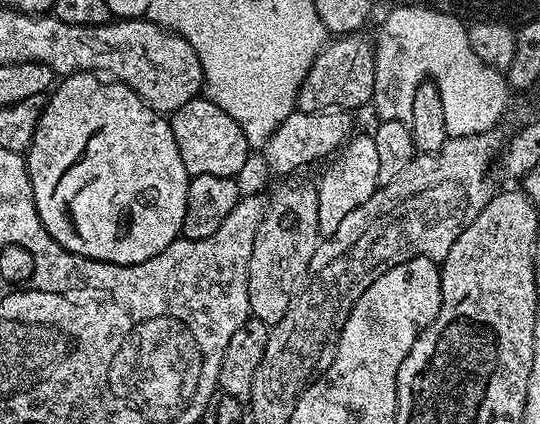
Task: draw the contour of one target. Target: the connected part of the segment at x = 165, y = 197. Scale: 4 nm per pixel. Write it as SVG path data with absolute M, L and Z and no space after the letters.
M91 73L66 76L44 102L43 112L37 121L37 129L33 133L31 146L25 152L25 158L33 189L33 202L43 227L49 233L49 237L53 237L53 241L57 241L57 245L61 245L69 253L80 255L82 259L96 259L102 263L133 265L141 261L149 261L149 257L157 257L161 249L169 246L174 239L180 238L185 221L185 201L189 182L185 161L181 161L181 153L177 149L177 141L173 137L170 122L160 112L145 105L145 101L141 101L141 97L137 97L137 93L133 93L133 89L129 89L123 83L104 81Z

